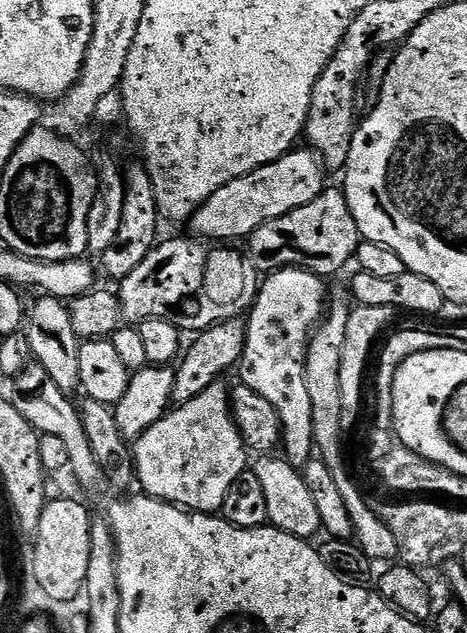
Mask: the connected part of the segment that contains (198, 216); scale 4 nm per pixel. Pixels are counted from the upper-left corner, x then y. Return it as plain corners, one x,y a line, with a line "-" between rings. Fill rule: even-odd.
306,147
295,148
280,159
220,187
216,195
195,211
188,222
189,228
194,228
199,238
210,243
238,243
241,237
249,239
264,223
280,219
280,215
288,215
296,211
296,207
304,207
304,203
312,203
312,199
327,188
325,175
317,153

